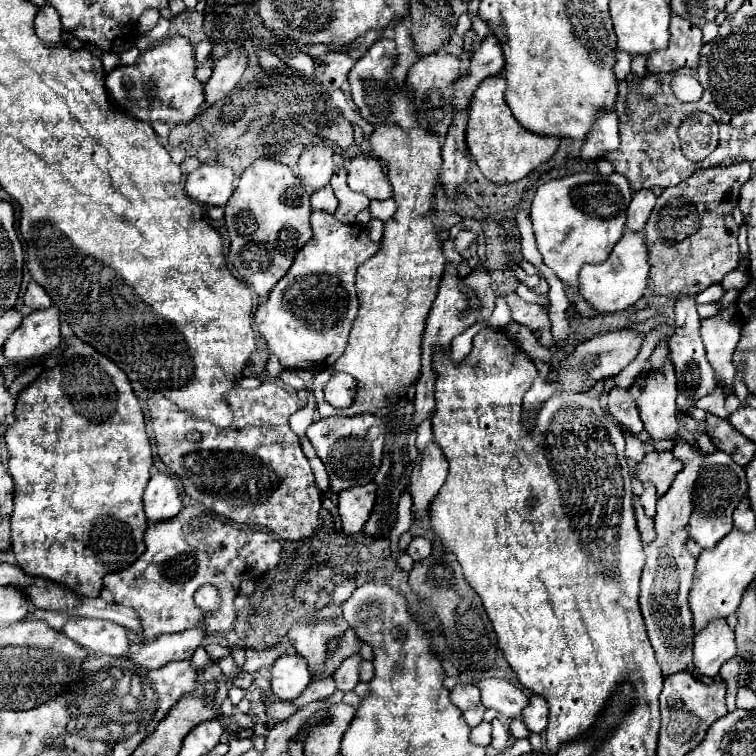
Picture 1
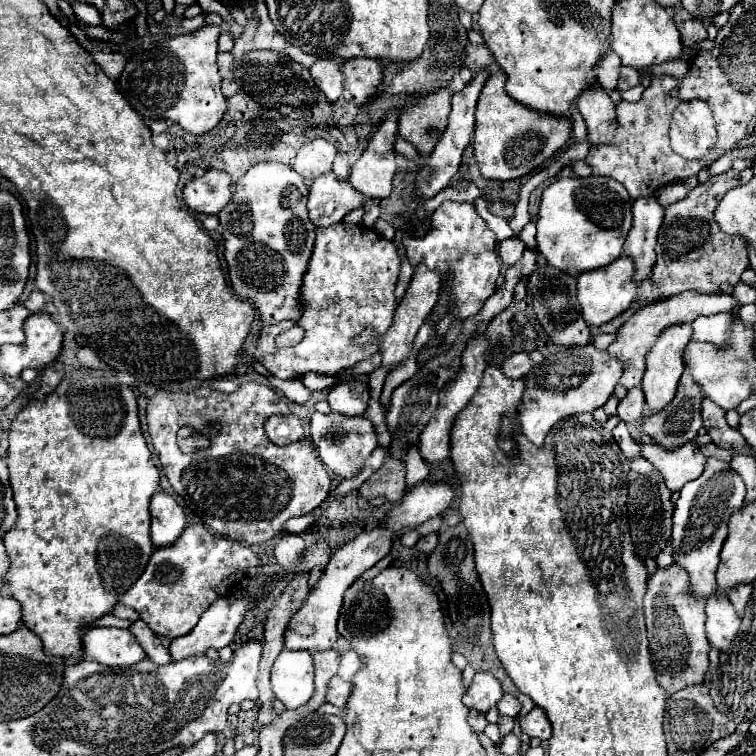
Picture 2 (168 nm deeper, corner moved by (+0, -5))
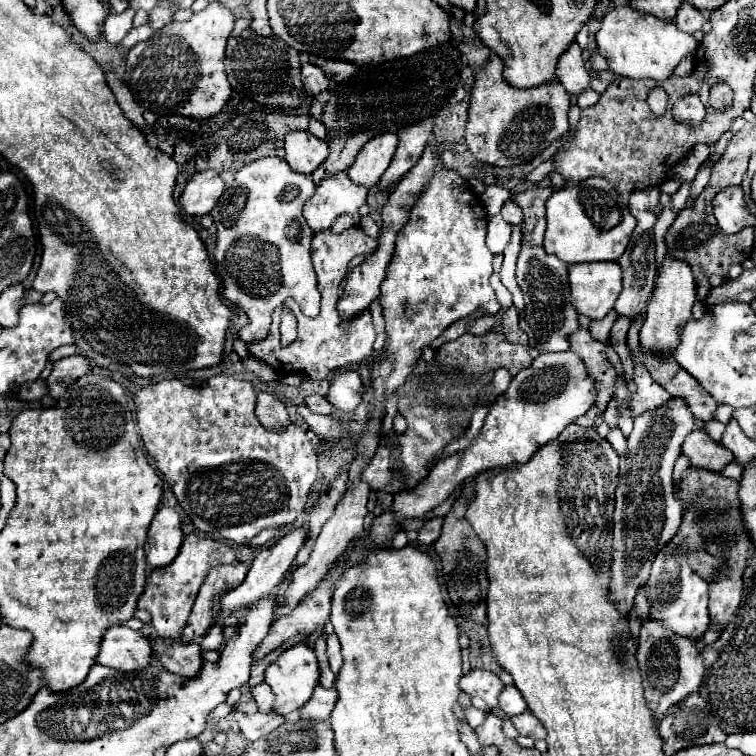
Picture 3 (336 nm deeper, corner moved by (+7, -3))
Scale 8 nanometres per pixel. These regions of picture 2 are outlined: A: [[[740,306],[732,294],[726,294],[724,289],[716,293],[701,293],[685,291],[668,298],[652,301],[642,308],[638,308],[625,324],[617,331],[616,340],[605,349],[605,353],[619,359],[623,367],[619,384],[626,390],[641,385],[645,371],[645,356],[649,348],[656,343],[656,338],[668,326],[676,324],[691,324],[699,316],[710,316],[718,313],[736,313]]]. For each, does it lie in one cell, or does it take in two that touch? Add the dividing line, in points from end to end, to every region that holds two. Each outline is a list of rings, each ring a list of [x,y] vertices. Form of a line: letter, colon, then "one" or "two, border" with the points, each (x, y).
A: one

